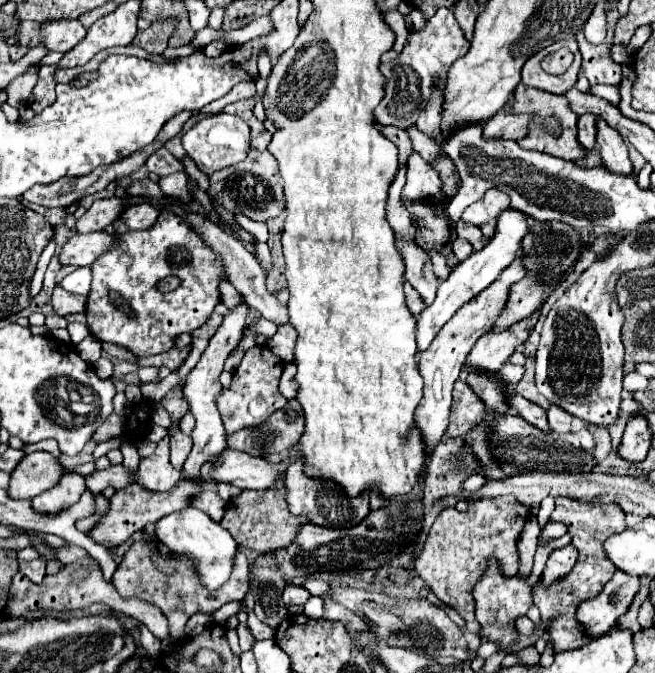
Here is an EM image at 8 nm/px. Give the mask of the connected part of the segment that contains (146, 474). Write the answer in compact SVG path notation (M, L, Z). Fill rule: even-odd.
M165 437L153 455L141 459L137 483L147 491L169 491L181 479L181 471L169 463L169 437Z

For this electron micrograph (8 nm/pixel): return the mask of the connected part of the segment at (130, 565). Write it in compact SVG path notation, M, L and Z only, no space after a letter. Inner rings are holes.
M135 541L125 553L117 571L113 573L111 583L121 597L139 597L147 603L157 605L169 619L171 637L181 639L185 635L183 627L193 613L213 613L225 603L239 601L245 597L245 593L249 591L249 561L243 551L237 551L227 585L223 585L223 589L209 591L203 589L203 585L199 585L199 577L195 577L195 565L191 565L187 557L171 553L165 545L157 541Z

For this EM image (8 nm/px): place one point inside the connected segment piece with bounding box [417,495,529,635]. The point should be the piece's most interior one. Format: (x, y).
(460, 542)

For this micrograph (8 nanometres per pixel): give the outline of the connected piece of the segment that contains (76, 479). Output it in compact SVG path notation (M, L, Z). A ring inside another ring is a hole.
M67 473L53 489L41 493L39 497L33 497L31 507L39 513L61 513L63 509L75 505L75 501L79 501L79 497L83 495L83 491L85 477L77 473Z

